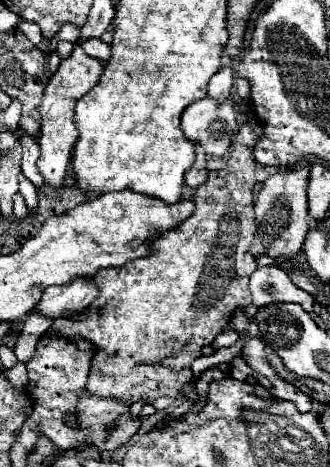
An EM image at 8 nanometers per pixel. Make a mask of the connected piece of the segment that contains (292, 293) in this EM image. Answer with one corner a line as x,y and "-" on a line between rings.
279,265
261,267
251,273
249,281
251,301
255,307
267,307
271,303
299,303
307,313
313,311
313,295
299,289
285,269

